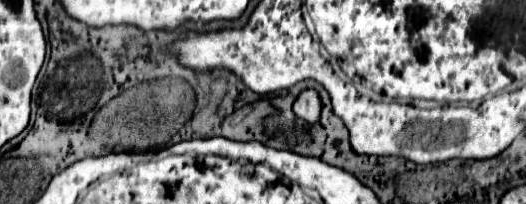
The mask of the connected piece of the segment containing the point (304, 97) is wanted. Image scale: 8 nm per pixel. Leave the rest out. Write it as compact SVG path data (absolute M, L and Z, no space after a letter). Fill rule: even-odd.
M305 90L299 94L299 98L293 104L293 112L297 118L305 120L307 124L317 124L319 116L321 116L321 102L319 96L315 94L315 90Z

